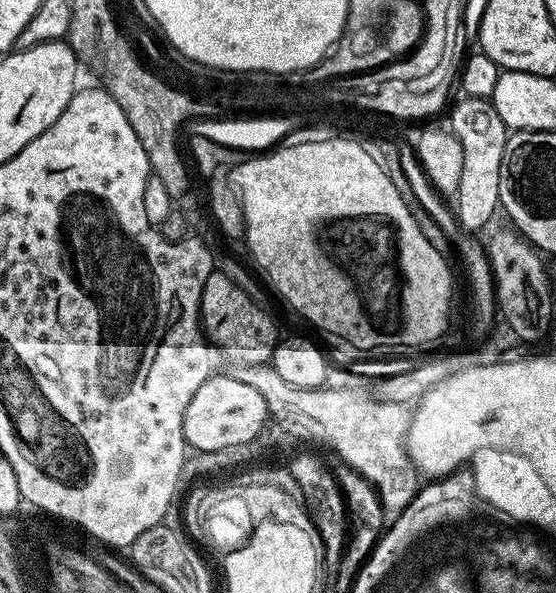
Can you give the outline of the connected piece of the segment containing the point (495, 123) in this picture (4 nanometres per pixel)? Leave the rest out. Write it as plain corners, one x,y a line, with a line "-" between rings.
465,96
461,100
452,103
447,121
448,129
463,144
463,172
455,195
455,213
462,231
480,232
499,210
499,168
503,168
503,148
507,148
511,131
503,124
499,112
495,112
490,99

